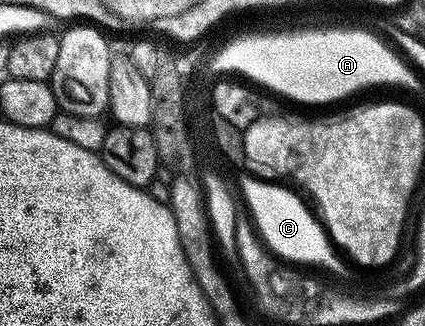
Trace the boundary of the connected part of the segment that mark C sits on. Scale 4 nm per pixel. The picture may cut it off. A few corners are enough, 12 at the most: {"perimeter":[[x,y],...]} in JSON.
{"perimeter":[[242,180],[246,210],[280,260],[348,278],[350,264],[295,192]]}

